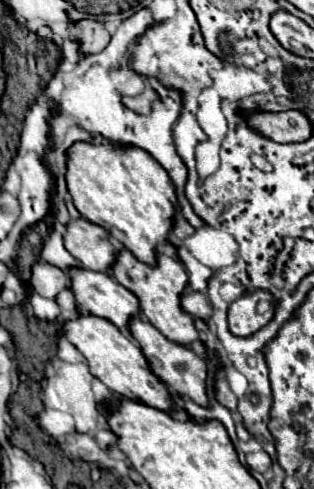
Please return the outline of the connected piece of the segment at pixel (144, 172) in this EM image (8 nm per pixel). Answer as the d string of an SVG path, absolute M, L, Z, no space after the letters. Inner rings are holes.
M74 142L66 150L66 186L86 220L106 228L140 262L156 262L156 246L166 242L176 212L176 192L166 170L146 150L116 142Z

